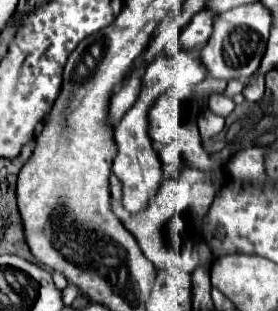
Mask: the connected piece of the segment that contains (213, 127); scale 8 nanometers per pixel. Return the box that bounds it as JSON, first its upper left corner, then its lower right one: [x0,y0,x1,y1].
[199,111,225,139]

